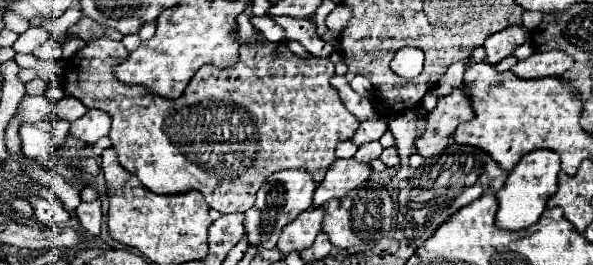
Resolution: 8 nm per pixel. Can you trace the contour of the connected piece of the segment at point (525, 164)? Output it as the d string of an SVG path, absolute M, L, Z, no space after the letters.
M538 149L520 159L520 163L510 171L506 185L496 193L498 213L496 227L504 231L520 231L534 225L542 211L546 209L548 199L556 193L556 179L560 173L560 157L554 151Z

